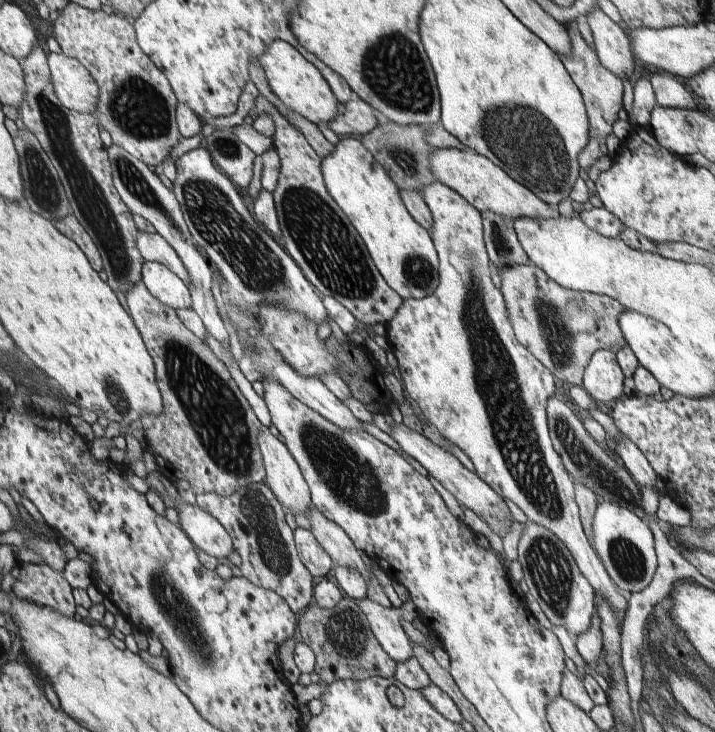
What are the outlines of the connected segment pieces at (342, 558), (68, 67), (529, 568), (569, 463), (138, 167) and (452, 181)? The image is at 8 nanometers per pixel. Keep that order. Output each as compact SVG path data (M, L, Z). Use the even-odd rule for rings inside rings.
M316 506L311 507L307 517L312 525L312 534L332 557L333 566L356 569L364 577L367 584L370 583L371 572L347 532L344 532L340 525L325 517Z
M50 52L48 61L54 90L61 104L70 110L92 115L101 99L101 87L89 69L62 52Z
M526 522L524 533L520 537L518 547L518 562L523 570L524 581L536 602L542 608L545 616L554 626L564 626L568 634L577 638L591 627L592 617L595 613L595 590L588 579L581 573L572 553L568 547L545 526L538 523Z
M557 396L548 399L548 424L554 450L560 454L560 458L575 480L593 490L600 501L626 507L645 521L640 486L619 458L615 457L607 446L598 444L586 430L583 421L570 410L566 402L562 402Z
M117 144L111 145L108 151L114 188L117 188L121 199L128 205L130 212L146 218L154 226L156 233L167 240L168 244L179 254L191 276L191 284L188 289L192 299L192 309L202 319L207 332L228 347L228 331L226 331L224 322L220 318L212 294L215 276L213 276L210 262L204 258L196 247L193 233L190 232L189 225L186 224L184 210L177 196L160 182L160 178L146 166L145 161L140 162L140 159L132 156L126 149Z
M438 149L429 156L431 168L435 180L449 185L451 189L461 193L470 204L480 212L492 211L498 216L506 217L514 222L522 217L534 219L557 219L560 214L554 212L546 201L543 201L537 193L532 192L526 185L517 180L500 168L493 161L477 153L474 149Z

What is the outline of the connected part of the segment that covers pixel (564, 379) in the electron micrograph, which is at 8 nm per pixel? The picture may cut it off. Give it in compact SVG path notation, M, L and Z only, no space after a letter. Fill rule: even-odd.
M532 262L504 267L499 272L517 339L559 378L564 388L582 386L584 371L597 350L617 353L627 346L619 325L619 316L626 308L617 300L564 288Z

